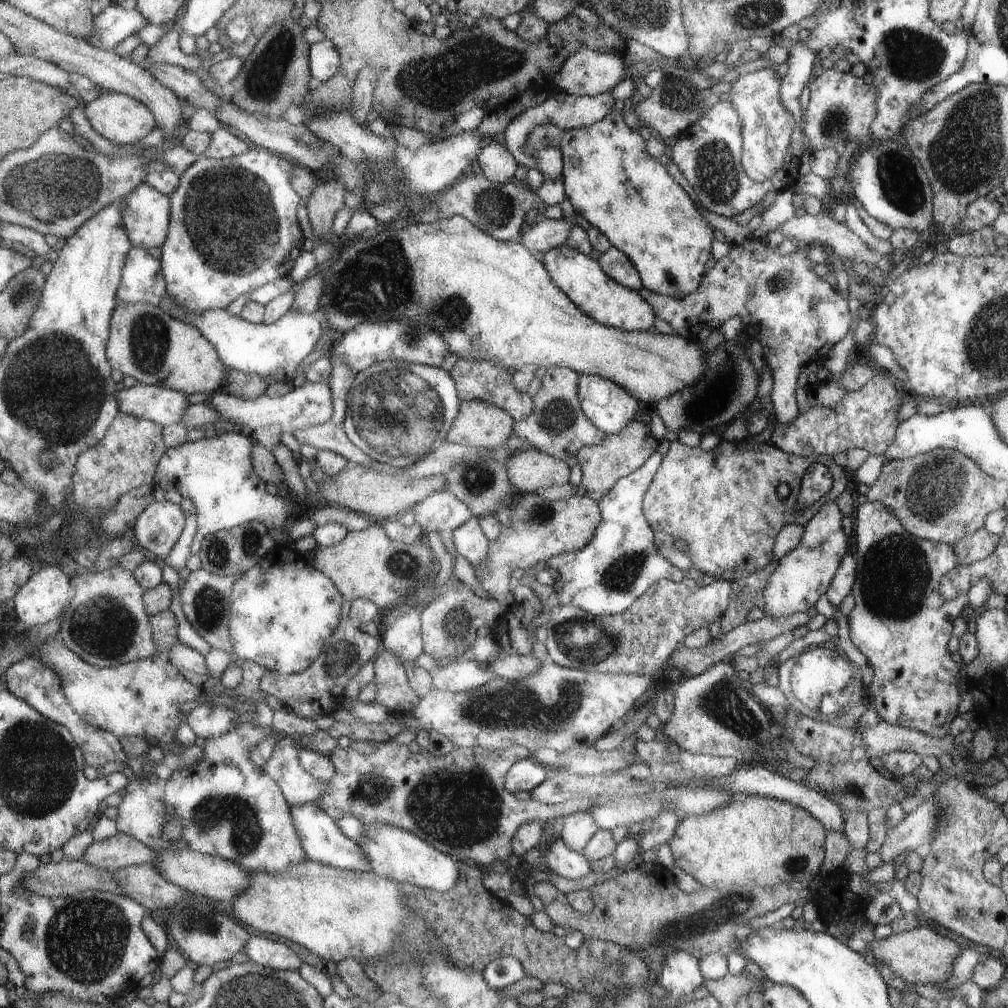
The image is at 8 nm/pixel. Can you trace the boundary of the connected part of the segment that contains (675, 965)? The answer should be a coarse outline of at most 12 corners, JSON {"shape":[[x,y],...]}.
{"shape":[[687,951],[666,958],[657,983],[674,1003],[703,981]]}

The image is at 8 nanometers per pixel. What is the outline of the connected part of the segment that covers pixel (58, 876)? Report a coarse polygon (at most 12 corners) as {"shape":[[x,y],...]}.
{"shape":[[78,856],[40,864],[18,887],[44,897],[116,893],[112,871]]}

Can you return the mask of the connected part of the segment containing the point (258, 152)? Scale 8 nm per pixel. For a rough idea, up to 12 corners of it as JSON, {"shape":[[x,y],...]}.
{"shape":[[199,157],[160,258],[188,313],[287,276],[295,162]]}

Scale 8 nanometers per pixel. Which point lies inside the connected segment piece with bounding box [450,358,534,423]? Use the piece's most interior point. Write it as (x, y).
(483, 380)

